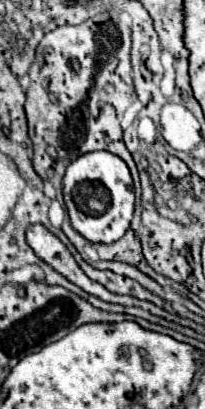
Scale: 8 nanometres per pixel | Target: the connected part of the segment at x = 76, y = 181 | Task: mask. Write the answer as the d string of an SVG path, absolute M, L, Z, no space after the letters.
M89 152L67 166L63 176L63 200L69 212L71 226L93 244L117 242L133 218L133 180L127 164L111 152Z

